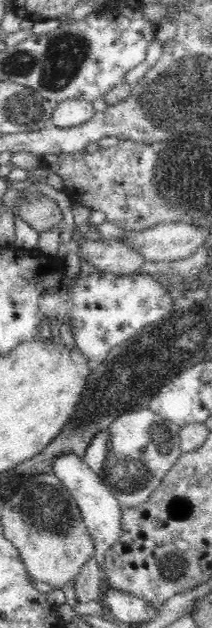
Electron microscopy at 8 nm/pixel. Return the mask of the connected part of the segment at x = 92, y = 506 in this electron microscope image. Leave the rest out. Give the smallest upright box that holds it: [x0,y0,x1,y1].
[52,454,122,566]

